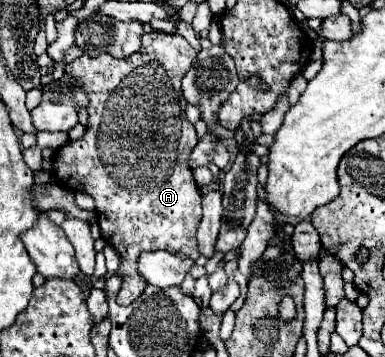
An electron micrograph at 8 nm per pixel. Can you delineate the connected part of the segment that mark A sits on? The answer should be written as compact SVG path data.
M150 32L142 36L142 46L128 58L116 60L110 54L96 58L80 56L66 64L66 74L78 80L88 96L88 126L80 140L62 144L52 156L54 180L62 188L74 192L86 192L96 202L98 226L102 238L120 254L120 268L116 274L122 278L122 286L116 302L120 306L132 304L146 288L144 276L138 272L138 256L142 252L166 250L184 252L190 260L198 260L200 252L196 246L196 230L202 218L202 194L196 190L192 168L188 166L190 152L198 144L194 126L186 118L186 98L182 96L180 82L190 70L196 58L196 50L178 34Z

